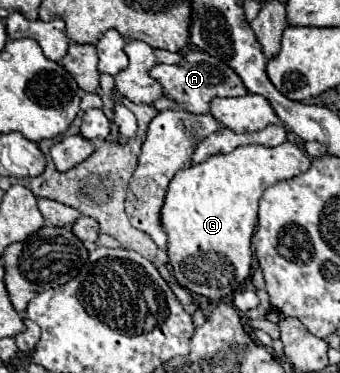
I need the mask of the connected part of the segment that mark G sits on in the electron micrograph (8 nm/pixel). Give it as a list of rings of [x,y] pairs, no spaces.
[[[284,142],[276,148],[266,146],[240,146],[230,154],[216,154],[206,162],[182,168],[174,174],[172,182],[168,184],[168,194],[164,198],[164,206],[160,210],[160,224],[168,236],[168,264],[170,274],[192,294],[200,294],[210,298],[210,292],[228,288],[228,294],[234,292],[248,276],[252,264],[252,248],[250,240],[254,228],[258,224],[258,200],[264,190],[280,180],[294,178],[310,168],[308,154],[298,148],[296,144]]]

